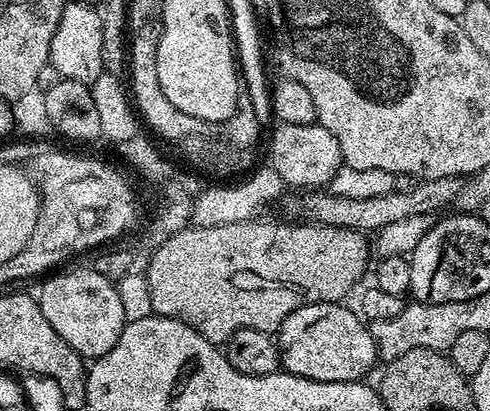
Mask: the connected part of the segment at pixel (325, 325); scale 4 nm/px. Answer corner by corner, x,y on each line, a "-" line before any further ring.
336,301
312,303
292,311
276,330
280,365
285,372
317,381
357,381
379,360
367,322

